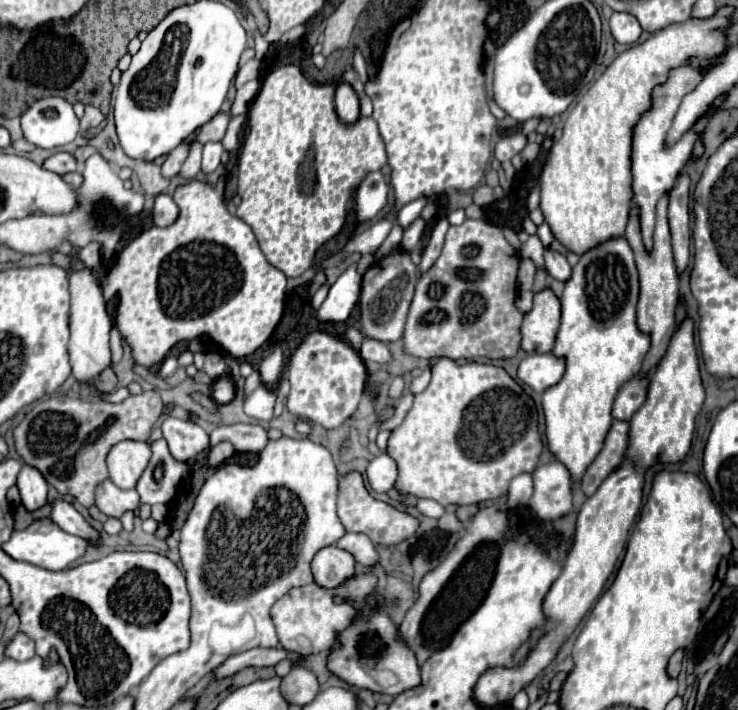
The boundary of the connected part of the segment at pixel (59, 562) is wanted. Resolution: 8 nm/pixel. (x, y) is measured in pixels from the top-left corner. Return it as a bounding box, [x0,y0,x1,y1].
[1,518,89,570]

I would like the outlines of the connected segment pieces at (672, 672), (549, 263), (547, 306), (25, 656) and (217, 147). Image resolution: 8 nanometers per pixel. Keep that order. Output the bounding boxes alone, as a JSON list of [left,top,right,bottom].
[[667,650,683,678],[545,248,571,282],[521,290,561,354],[5,632,35,660],[201,142,223,174]]

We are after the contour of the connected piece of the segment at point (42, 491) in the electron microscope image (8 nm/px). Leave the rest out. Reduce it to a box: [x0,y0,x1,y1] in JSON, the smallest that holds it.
[17,466,47,512]

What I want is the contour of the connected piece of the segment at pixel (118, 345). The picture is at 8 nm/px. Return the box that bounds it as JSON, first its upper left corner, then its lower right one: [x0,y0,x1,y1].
[111,328,123,364]

